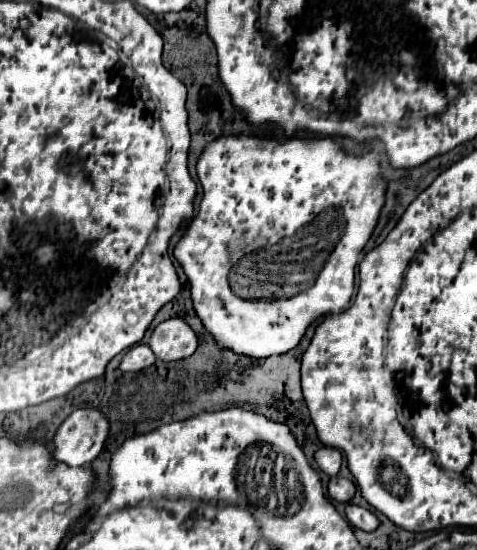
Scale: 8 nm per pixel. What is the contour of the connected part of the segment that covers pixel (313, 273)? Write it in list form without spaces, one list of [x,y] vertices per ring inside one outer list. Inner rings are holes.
[[[225,136],[215,142],[211,142],[205,152],[201,154],[197,162],[197,176],[203,186],[203,200],[199,204],[199,212],[189,224],[185,236],[179,240],[175,246],[173,254],[181,262],[189,282],[191,282],[191,298],[197,316],[203,320],[205,328],[213,334],[217,344],[221,348],[229,348],[237,354],[245,354],[251,358],[267,358],[273,354],[283,354],[291,348],[295,348],[305,334],[305,328],[319,316],[327,314],[333,310],[341,310],[347,306],[347,302],[353,296],[353,278],[355,278],[355,264],[357,256],[367,244],[383,200],[385,200],[385,182],[381,180],[379,174],[378,148],[363,154],[363,156],[347,156],[333,137],[313,136],[306,138],[293,138],[293,140],[273,140],[273,138],[255,138],[255,136]],[[301,288],[299,294],[293,294],[291,298],[271,298],[273,292],[285,290],[285,292],[295,292]]]

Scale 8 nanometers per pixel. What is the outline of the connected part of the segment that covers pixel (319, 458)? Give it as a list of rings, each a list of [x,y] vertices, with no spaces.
[[[319,448],[315,452],[315,462],[327,476],[337,476],[343,460],[341,460],[341,452],[337,448]]]

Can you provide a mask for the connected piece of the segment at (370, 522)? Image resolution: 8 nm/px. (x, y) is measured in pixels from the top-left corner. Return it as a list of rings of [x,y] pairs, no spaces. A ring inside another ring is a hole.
[[[347,504],[345,516],[347,516],[347,520],[349,520],[351,526],[361,528],[365,532],[371,532],[371,530],[375,530],[379,526],[379,520],[377,520],[377,516],[371,510],[355,506],[355,504]]]

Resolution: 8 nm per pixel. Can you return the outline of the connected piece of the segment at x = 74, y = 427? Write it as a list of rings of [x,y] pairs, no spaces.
[[[75,410],[53,438],[53,456],[67,466],[85,466],[97,458],[107,436],[109,420],[103,410]]]

